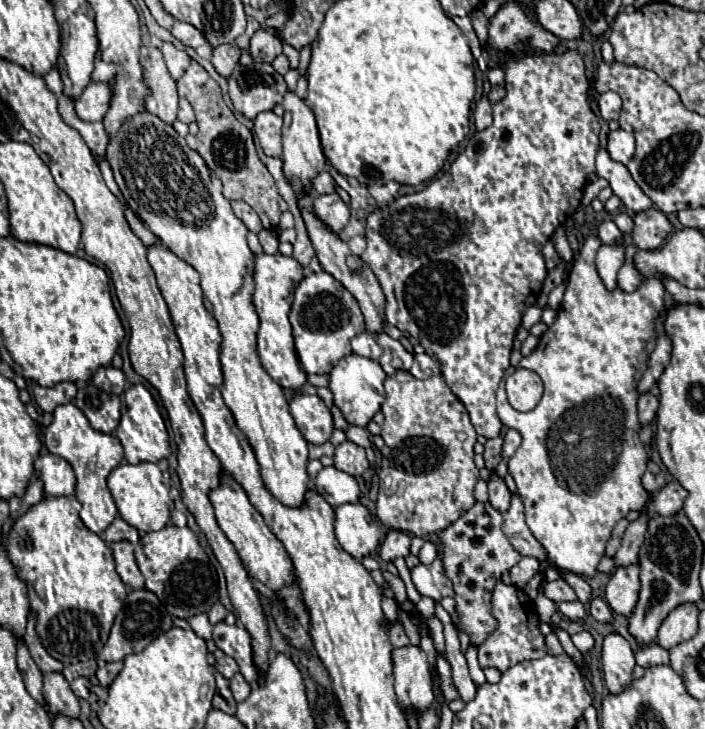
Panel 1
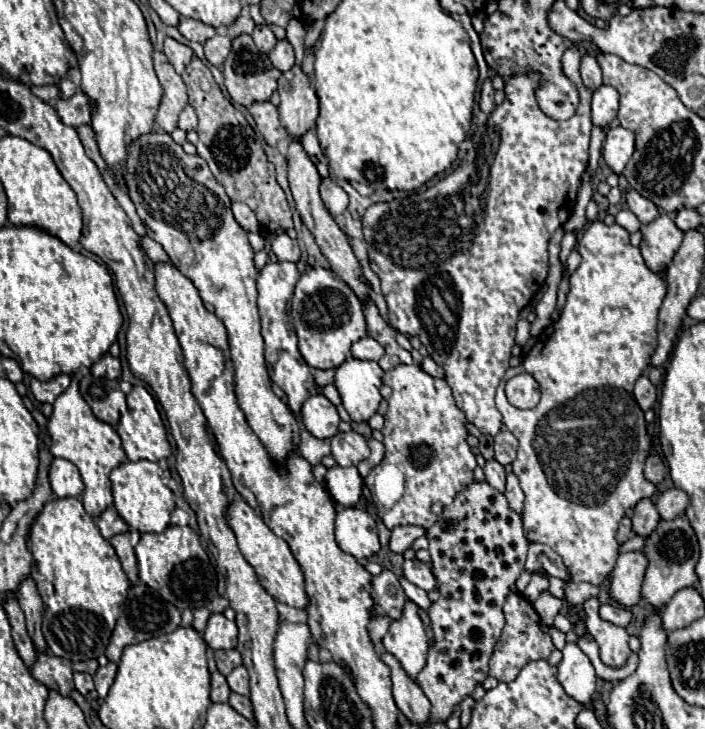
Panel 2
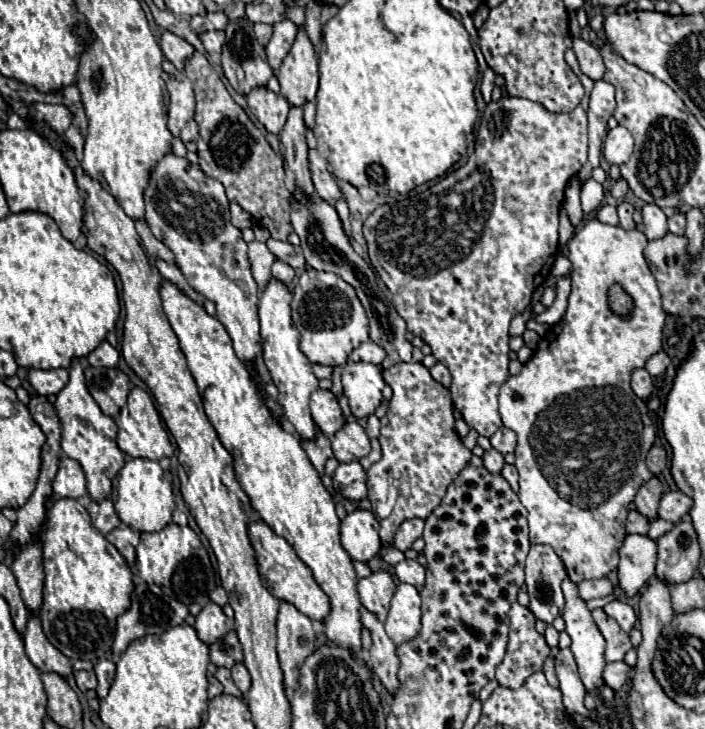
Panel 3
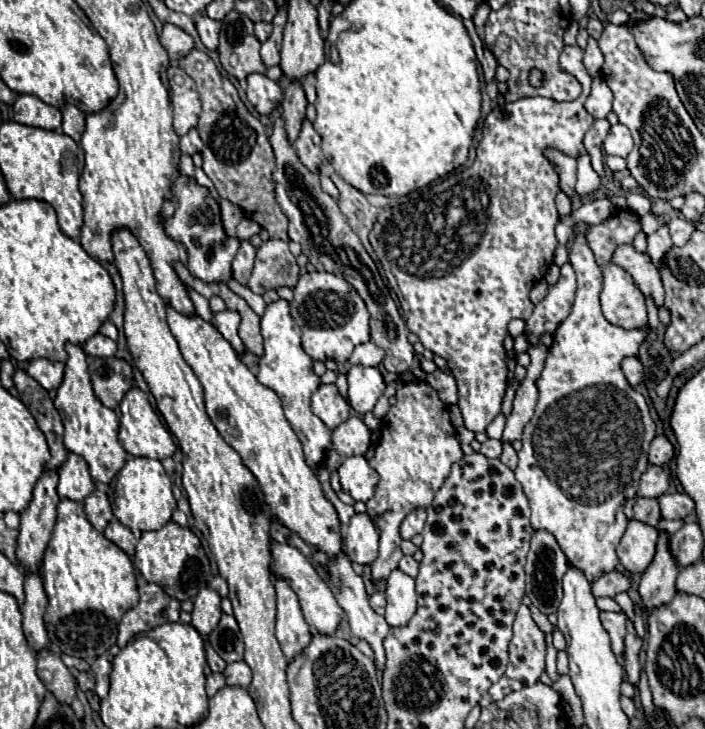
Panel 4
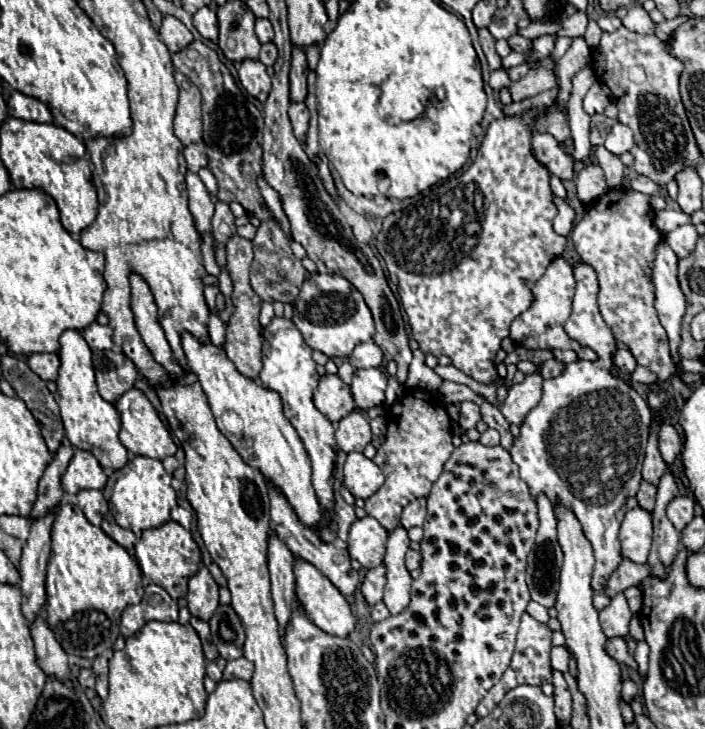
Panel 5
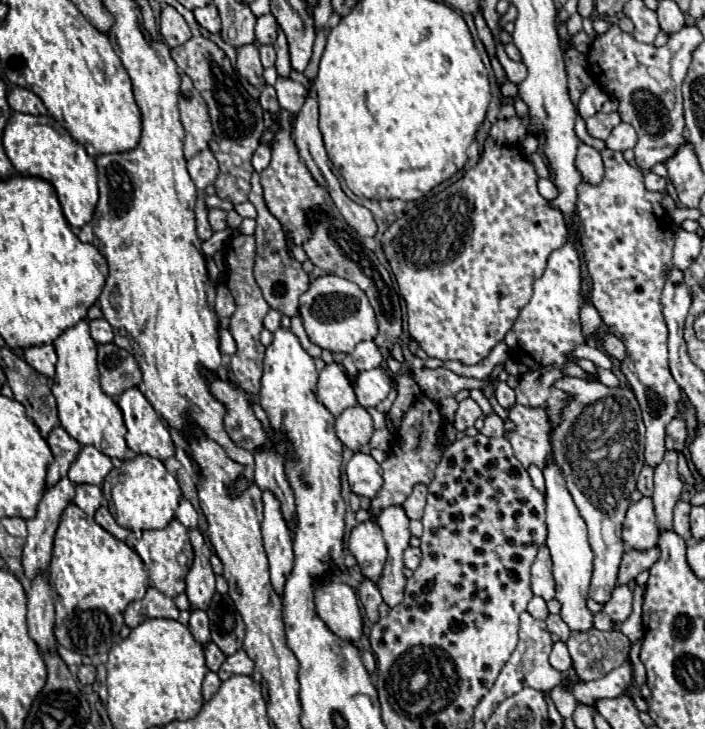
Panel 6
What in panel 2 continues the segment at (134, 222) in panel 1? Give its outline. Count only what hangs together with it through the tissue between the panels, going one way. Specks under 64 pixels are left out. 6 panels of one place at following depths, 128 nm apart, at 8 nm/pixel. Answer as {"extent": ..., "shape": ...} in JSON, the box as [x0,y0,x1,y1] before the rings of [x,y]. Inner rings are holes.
{"extent":[140,236,170,264],"shape":[[[144,236],[144,238],[140,240],[140,244],[142,244],[144,252],[148,254],[148,258],[150,258],[154,264],[158,264],[158,262],[170,262],[170,258],[168,258],[168,254],[164,252],[164,248],[162,248],[158,242],[154,242],[150,236]]]}

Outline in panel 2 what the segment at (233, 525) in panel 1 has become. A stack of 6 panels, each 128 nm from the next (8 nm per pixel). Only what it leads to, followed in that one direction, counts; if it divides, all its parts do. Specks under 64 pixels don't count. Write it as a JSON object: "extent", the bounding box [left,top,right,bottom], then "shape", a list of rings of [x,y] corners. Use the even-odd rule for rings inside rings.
{"extent":[228,502,308,608],"shape":[[[234,502],[228,506],[228,524],[234,530],[236,538],[238,538],[238,546],[244,554],[244,558],[248,560],[248,564],[256,570],[256,576],[260,580],[260,584],[266,588],[266,592],[270,596],[274,596],[278,602],[284,602],[288,606],[294,608],[306,608],[308,606],[308,594],[304,590],[304,574],[300,570],[300,564],[296,562],[296,558],[292,556],[288,544],[278,538],[260,516],[254,514],[254,510],[246,504],[246,502]]]}

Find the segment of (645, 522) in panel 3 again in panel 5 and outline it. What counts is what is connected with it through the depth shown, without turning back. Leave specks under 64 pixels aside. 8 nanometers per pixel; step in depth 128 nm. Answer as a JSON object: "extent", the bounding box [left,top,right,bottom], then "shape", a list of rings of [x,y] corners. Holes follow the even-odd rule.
{"extent":[636,480,656,512],"shape":[[[642,480],[636,498],[638,498],[638,504],[640,504],[642,508],[646,508],[648,512],[652,512],[652,508],[654,508],[654,500],[656,500],[656,486],[654,486],[652,482]]]}

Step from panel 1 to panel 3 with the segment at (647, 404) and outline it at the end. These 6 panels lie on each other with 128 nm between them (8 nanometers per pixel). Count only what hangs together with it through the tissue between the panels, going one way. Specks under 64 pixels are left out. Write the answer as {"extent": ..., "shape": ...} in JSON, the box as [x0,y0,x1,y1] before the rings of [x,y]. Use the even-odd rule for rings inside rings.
{"extent":[632,368,654,400],"shape":[[[636,368],[632,372],[632,390],[642,400],[648,400],[650,398],[650,394],[654,390],[654,380],[652,380],[652,376],[644,368]]]}

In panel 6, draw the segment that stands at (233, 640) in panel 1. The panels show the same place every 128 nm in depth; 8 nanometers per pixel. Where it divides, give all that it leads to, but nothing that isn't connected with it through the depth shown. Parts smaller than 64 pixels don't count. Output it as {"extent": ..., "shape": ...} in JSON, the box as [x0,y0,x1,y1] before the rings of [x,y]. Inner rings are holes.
{"extent":[186,528,214,608],"shape":[[[190,528],[190,542],[194,548],[194,564],[186,576],[186,594],[192,608],[208,608],[214,588],[214,572],[210,566],[210,548],[204,542],[204,536],[198,528]]]}

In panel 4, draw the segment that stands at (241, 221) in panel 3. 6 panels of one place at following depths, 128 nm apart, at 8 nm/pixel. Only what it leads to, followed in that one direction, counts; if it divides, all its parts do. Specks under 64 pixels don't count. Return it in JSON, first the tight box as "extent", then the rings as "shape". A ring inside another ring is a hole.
{"extent":[220,200,242,236],"shape":[[[220,200],[220,216],[222,216],[222,226],[228,236],[236,236],[236,226],[242,218],[242,210],[234,206],[228,200]]]}

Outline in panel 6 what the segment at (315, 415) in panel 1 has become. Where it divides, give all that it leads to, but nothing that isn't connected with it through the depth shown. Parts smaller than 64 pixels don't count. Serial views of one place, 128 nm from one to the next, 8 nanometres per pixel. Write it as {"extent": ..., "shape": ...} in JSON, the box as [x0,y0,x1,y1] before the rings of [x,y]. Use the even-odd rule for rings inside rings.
{"extent":[316,362,358,416],"shape":[[[338,362],[326,364],[326,368],[320,372],[316,394],[318,394],[318,400],[334,416],[338,416],[344,408],[352,408],[352,404],[358,404],[352,382],[346,376],[344,366],[338,364]]]}

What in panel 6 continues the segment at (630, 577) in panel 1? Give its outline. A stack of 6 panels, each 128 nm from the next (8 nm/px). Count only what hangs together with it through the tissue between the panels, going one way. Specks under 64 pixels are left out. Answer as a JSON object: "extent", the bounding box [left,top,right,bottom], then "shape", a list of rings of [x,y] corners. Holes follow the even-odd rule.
{"extent":[622,496,658,548],"shape":[[[642,496],[638,502],[632,502],[622,530],[622,540],[630,548],[652,548],[658,542],[658,526],[654,514],[654,502],[648,496]]]}

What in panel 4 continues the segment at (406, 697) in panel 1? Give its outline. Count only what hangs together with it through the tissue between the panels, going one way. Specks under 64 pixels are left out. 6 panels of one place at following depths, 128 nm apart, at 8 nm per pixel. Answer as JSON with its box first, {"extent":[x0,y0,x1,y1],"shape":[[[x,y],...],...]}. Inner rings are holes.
{"extent":[386,568,416,626],"shape":[[[394,568],[386,580],[386,620],[390,626],[408,624],[416,612],[416,590],[414,578]]]}

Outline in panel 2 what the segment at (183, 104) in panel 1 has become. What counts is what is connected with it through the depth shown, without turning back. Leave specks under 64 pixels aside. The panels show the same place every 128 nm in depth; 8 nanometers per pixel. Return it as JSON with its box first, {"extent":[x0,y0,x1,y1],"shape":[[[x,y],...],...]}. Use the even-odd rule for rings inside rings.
{"extent":[178,106,198,132],"shape":[[[186,106],[180,114],[180,122],[178,122],[178,128],[184,130],[184,132],[190,132],[190,130],[196,130],[198,126],[198,118],[196,118],[196,112],[192,106]]]}

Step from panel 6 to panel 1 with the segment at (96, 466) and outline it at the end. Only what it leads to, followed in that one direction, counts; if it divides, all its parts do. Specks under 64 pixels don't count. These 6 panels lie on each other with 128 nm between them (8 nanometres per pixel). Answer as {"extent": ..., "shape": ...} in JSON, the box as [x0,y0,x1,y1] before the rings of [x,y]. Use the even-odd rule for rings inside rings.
{"extent":[36,454,76,496],"shape":[[[44,454],[36,460],[36,470],[44,482],[48,496],[72,496],[76,488],[76,476],[72,466],[54,454]]]}

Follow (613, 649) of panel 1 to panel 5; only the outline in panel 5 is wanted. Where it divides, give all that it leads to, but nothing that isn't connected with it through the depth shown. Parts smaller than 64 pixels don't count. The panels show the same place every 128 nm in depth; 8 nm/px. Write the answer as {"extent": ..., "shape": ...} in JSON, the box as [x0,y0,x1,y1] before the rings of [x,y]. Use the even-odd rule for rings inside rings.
{"extent":[600,592,632,636],"shape":[[[622,592],[616,594],[604,610],[600,610],[600,624],[606,636],[626,636],[630,620],[632,620],[632,612]]]}

